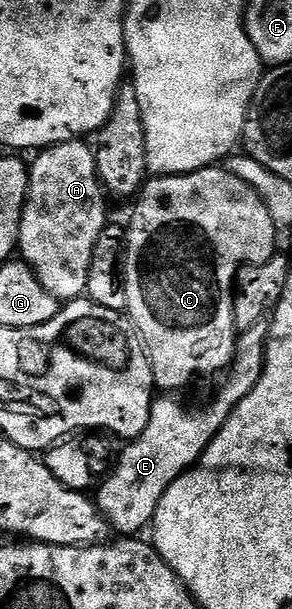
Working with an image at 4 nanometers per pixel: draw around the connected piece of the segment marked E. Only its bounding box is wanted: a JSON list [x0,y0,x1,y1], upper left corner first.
[96,322,269,538]

